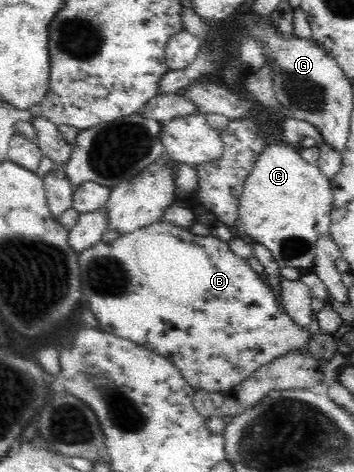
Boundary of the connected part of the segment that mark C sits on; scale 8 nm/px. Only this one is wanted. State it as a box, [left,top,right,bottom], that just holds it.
[238,144,334,269]

